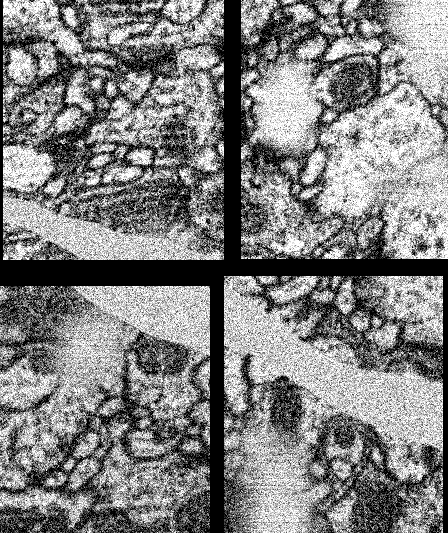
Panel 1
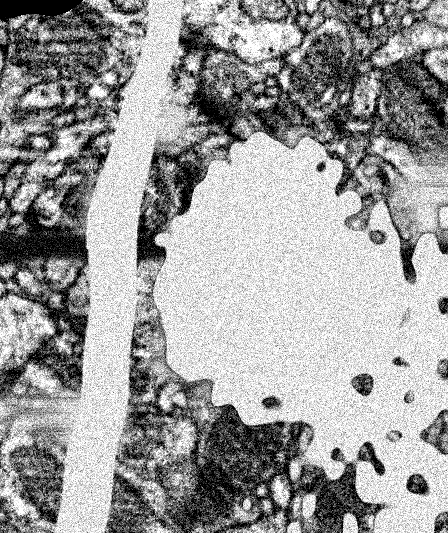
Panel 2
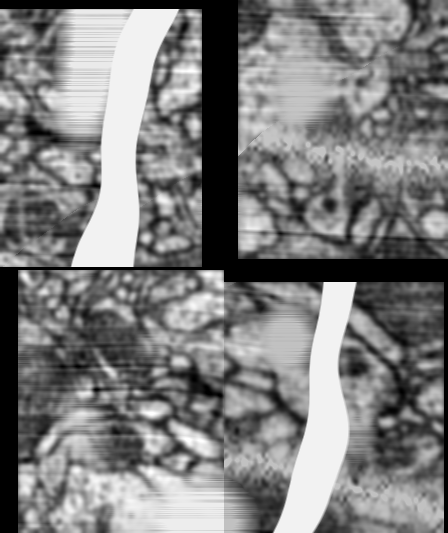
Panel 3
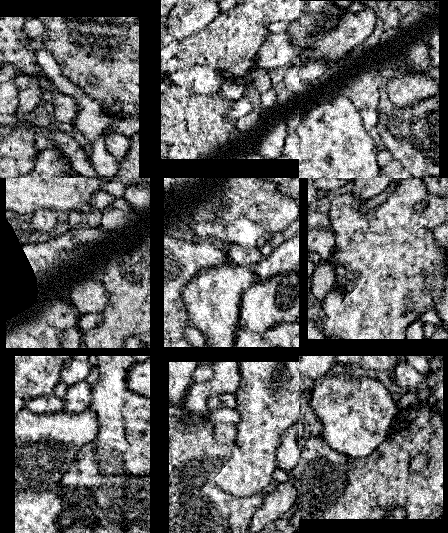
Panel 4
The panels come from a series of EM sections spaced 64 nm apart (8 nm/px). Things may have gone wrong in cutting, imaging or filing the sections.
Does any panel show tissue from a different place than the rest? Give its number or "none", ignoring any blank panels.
none

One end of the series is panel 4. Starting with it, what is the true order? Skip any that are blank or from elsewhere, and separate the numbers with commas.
4, 1, 3, 2

